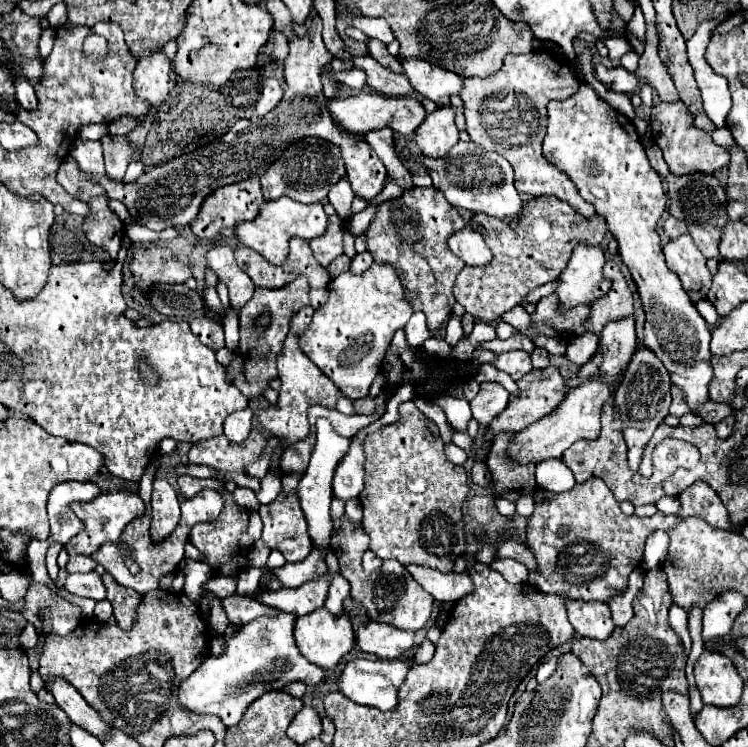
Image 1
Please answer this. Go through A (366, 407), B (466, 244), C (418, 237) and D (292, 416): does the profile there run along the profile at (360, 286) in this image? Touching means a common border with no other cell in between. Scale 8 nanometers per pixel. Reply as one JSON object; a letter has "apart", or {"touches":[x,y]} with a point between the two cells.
{"A":{"touches":[360,398]},"B":"apart","C":{"touches":[402,281]},"D":{"touches":[313,361]}}

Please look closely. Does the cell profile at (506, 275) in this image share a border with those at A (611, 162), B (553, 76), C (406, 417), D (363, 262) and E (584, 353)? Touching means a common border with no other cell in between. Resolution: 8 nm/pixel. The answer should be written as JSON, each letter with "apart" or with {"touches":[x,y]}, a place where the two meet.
{"A":{"touches":[604,218]},"B":{"touches":[567,203]},"C":"apart","D":"apart","E":"apart"}

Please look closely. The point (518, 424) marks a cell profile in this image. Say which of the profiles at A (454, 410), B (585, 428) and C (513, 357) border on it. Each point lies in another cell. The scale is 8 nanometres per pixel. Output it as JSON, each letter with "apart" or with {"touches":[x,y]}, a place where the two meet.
{"A":"apart","B":{"touches":[544,415]},"C":{"touches":[525,375]}}

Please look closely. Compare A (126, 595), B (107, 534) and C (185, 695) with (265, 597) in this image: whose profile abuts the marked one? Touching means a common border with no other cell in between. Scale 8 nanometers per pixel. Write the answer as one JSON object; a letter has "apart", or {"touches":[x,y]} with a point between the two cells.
{"A":"apart","B":"apart","C":{"touches":[289,613]}}

